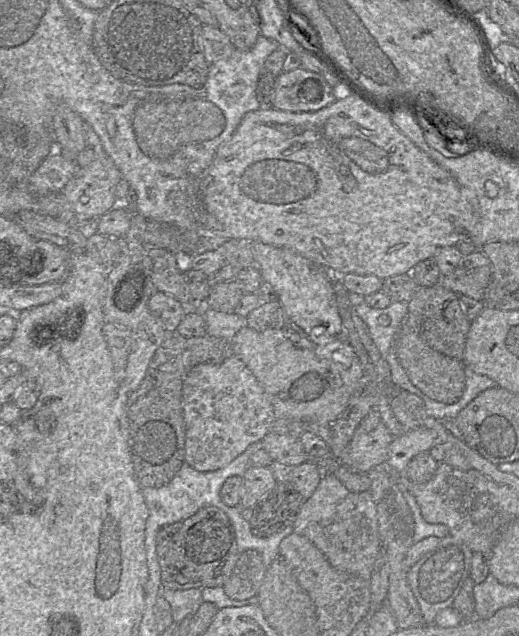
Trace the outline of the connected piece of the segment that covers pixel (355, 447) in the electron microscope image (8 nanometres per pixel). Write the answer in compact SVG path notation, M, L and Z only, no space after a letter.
M372 409L355 429L339 462L363 474L383 467L388 459L389 445L393 438L382 422L379 412Z

